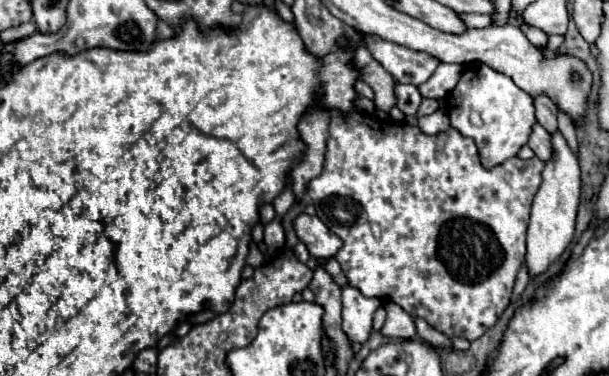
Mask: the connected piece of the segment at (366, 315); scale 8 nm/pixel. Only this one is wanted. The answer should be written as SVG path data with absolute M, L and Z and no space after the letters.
M346 286L342 290L342 330L352 342L364 344L368 340L372 316L380 304L378 298L366 298L358 288Z

